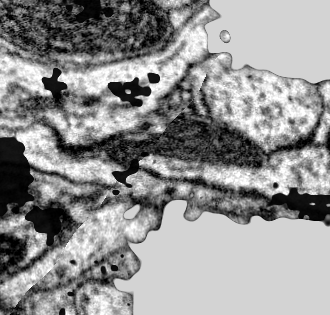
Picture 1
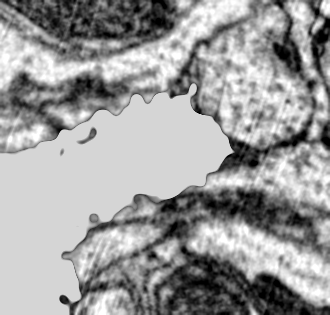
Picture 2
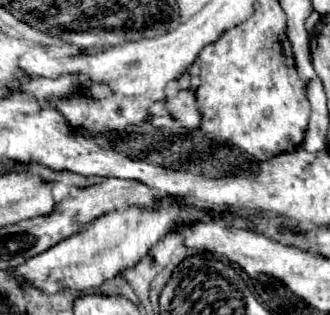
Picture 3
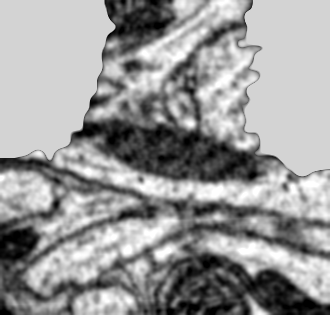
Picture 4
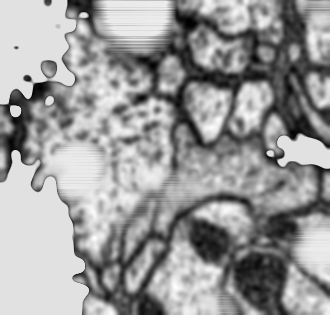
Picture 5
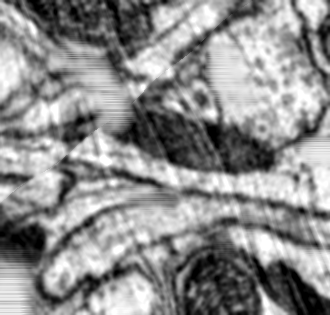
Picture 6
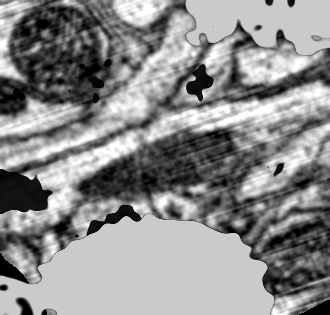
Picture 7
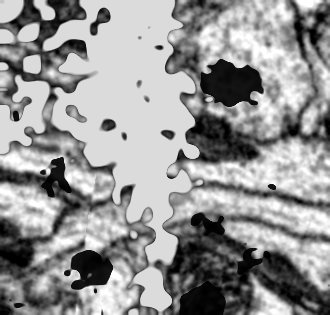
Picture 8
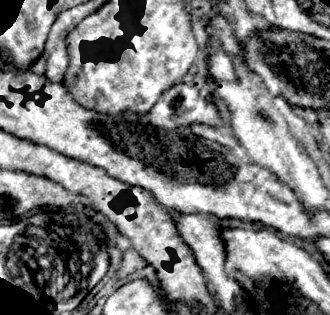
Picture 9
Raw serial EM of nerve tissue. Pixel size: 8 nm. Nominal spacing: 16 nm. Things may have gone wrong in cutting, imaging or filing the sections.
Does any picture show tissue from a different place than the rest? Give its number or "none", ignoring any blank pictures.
5

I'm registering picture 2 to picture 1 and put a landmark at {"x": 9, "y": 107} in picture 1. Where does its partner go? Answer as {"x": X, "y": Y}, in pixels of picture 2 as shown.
{"x": 7, "y": 101}

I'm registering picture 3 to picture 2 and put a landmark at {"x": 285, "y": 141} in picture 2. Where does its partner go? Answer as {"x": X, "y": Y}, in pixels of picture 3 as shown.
{"x": 286, "y": 150}

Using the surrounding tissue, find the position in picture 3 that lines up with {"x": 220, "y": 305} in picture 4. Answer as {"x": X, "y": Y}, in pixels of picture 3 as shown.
{"x": 220, "y": 298}

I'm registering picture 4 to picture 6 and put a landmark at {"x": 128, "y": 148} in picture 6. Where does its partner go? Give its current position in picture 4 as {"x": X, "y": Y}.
{"x": 111, "y": 162}

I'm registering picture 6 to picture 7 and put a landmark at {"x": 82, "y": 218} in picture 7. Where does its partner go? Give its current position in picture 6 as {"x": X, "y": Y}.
{"x": 285, "y": 134}

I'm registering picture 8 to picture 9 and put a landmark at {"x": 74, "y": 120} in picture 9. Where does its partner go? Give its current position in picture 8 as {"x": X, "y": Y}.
{"x": 264, "y": 157}

